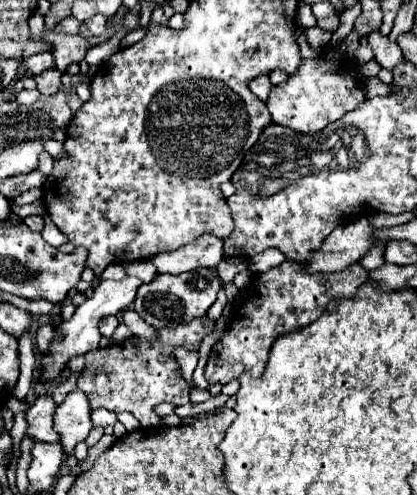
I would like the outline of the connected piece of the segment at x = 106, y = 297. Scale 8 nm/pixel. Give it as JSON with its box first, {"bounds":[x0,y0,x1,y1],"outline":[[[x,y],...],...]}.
{"bounds":[42,277,142,379],"outline":[[[124,277],[122,281],[102,281],[102,283],[94,289],[92,297],[86,297],[86,301],[76,307],[74,315],[72,315],[68,321],[64,321],[60,327],[56,327],[54,343],[50,345],[50,355],[46,355],[44,361],[42,361],[42,369],[44,369],[42,377],[44,377],[44,379],[54,379],[54,377],[60,373],[60,369],[70,361],[72,355],[88,353],[88,351],[100,347],[102,335],[100,335],[98,323],[100,323],[104,317],[108,317],[108,315],[118,315],[118,313],[122,313],[128,305],[132,305],[132,303],[134,303],[134,297],[136,297],[136,291],[138,291],[140,285],[142,285],[142,281],[136,279],[136,277]]]}

